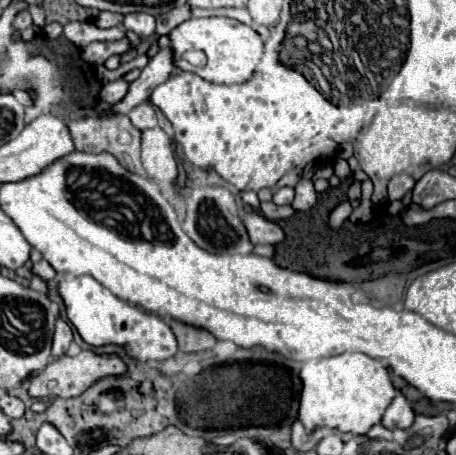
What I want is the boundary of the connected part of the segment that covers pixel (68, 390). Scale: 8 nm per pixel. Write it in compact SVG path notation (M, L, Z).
M82 350L76 356L60 356L56 360L52 360L42 372L34 374L30 378L28 384L28 394L32 398L50 398L50 396L60 396L60 398L74 398L80 396L90 384L94 384L94 380L102 378L102 376L120 376L122 372L126 372L124 362L118 356L98 356L92 350Z

